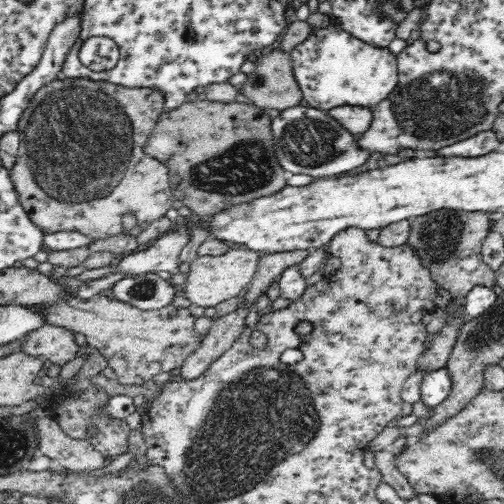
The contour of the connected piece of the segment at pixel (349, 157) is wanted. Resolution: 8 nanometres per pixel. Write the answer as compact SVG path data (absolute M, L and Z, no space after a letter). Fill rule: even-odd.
M293 106L280 110L279 116L272 118L272 141L280 165L288 175L308 174L314 178L334 177L354 170L368 162L370 151L356 143L356 135L344 128L340 121L330 117L326 111L309 106Z

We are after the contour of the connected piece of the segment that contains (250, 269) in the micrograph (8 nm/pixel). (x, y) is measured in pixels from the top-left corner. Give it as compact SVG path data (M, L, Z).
M233 245L224 254L198 256L184 270L187 273L187 279L180 288L181 293L190 300L192 307L203 306L204 308L216 306L233 296L239 297L256 274L259 260L258 253L253 250Z

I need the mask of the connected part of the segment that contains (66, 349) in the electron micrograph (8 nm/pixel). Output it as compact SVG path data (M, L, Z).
M42 325L21 339L21 350L62 367L76 358L80 346L74 341L76 332L61 326Z

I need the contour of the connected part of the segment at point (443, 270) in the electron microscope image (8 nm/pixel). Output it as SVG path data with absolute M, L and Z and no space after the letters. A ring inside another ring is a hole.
M435 210L410 221L410 235L406 243L410 248L413 248L422 266L430 271L435 282L448 290L452 297L463 300L475 286L493 287L496 283L495 274L490 272L489 267L484 267L484 274L478 272L480 268L476 268L476 270L474 268L462 268L462 260L464 260L464 256L470 258L470 252L472 252L472 258L476 260L476 266L478 266L481 244L485 236L492 230L491 220L491 214L481 211L470 213L464 210ZM468 273L472 273L472 278L466 276ZM490 278L492 278L492 283L484 284Z

